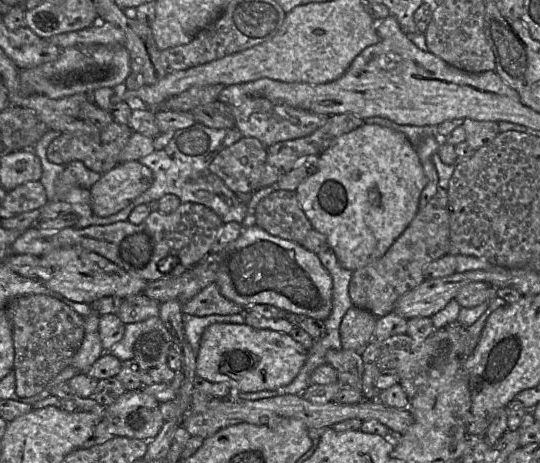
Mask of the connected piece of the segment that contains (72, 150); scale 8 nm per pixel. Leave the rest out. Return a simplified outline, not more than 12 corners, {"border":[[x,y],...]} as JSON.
{"border":[[113,121],[94,137],[62,133],[47,148],[55,164],[81,161],[100,174],[118,164],[132,136]]}

